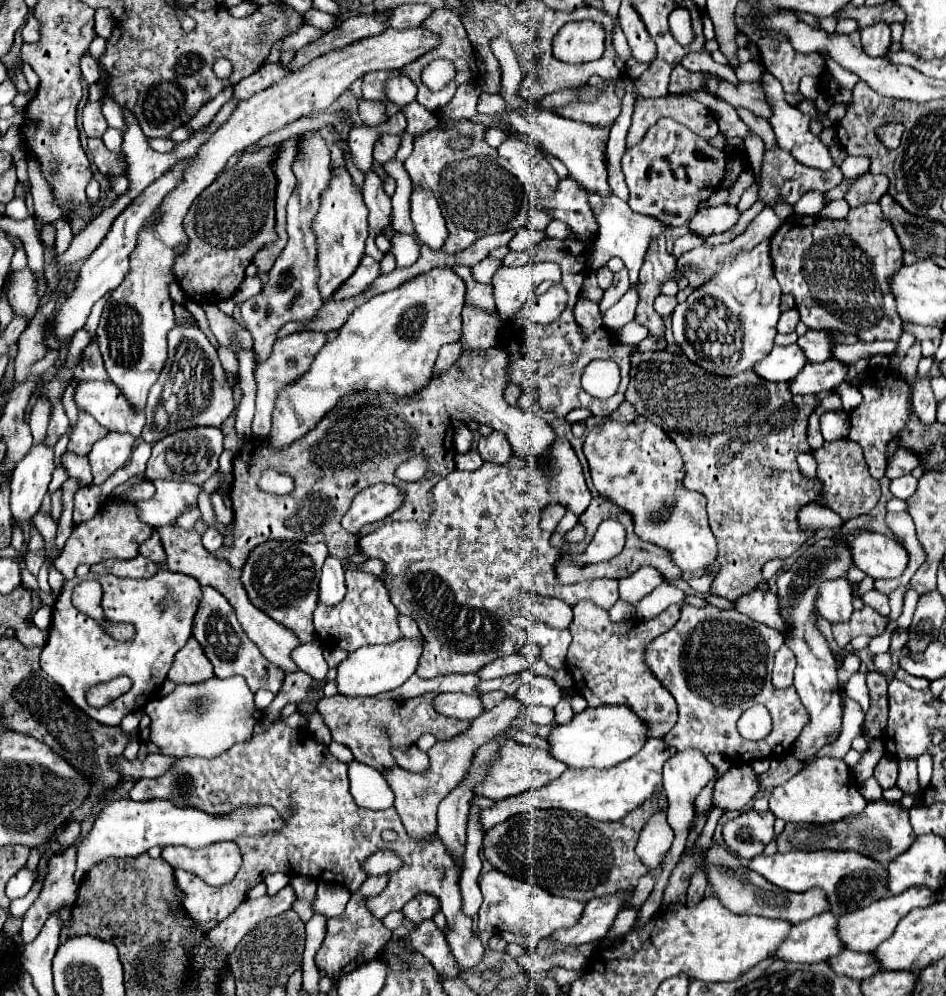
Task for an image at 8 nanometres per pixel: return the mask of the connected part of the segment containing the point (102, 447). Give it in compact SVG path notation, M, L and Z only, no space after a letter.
M107 432L105 438L95 442L93 450L89 452L89 464L93 470L93 482L105 482L117 468L125 466L131 450L135 446L135 436L123 432Z

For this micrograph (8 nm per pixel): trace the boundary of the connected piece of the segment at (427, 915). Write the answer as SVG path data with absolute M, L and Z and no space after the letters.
M421 894L421 896L415 896L413 900L409 900L409 904L403 906L403 914L415 922L415 924L421 924L425 920L431 920L435 914L439 912L439 904L437 900L433 900L433 896L429 894Z

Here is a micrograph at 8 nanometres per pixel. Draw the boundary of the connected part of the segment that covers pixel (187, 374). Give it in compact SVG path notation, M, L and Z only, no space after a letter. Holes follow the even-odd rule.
M175 326L169 336L169 356L165 360L165 366L159 374L159 380L153 384L149 390L145 414L147 414L147 424L139 436L143 442L157 442L163 436L175 434L179 430L187 428L197 428L197 426L213 426L221 428L221 424L227 420L227 416L233 410L233 392L225 380L223 366L217 358L217 350L209 344L205 334L199 328L185 328L185 326ZM159 400L163 400L163 406L167 410L167 426L163 430L153 428L153 410Z

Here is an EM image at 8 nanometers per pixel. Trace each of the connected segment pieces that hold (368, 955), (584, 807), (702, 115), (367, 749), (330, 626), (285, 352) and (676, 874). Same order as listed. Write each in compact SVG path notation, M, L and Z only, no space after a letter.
M369 876L365 880L361 892L359 894L355 892L351 896L349 908L341 916L327 920L325 940L315 954L315 962L317 962L318 968L324 970L333 980L337 980L345 972L351 972L353 968L357 968L369 960L379 958L383 946L391 938L391 932L383 926L382 920L375 918L365 908L365 896L379 894L385 888L385 884L387 884L387 876Z
M651 738L649 744L645 744L645 748L637 756L633 756L633 760L627 760L625 764L617 764L609 770L567 768L567 772L563 772L561 778L557 778L553 784L547 784L539 792L525 792L515 798L499 800L493 808L485 808L481 812L483 830L489 830L495 824L499 824L515 814L533 812L537 808L563 808L569 812L585 812L589 818L599 820L599 822L621 820L635 808L643 806L645 800L657 796L663 790L661 770L663 770L663 764L673 754L675 754L675 750L671 750L663 738Z
M683 96L649 98L649 100L641 100L635 106L633 122L627 134L627 148L639 144L639 140L647 134L647 128L657 124L661 118L671 118L675 122L681 122L691 132L699 134L703 140L711 140L719 134L719 124L715 120L715 114L703 104Z
M427 692L407 700L377 700L377 698L347 698L347 696L331 696L321 698L317 702L317 710L321 712L325 724L331 730L335 742L345 744L355 760L369 764L377 770L395 766L391 756L391 746L415 744L417 738L425 732L431 732L437 740L451 740L465 730L469 730L470 722L461 722L457 718L443 716L435 710L435 698L439 692Z
M347 570L345 584L347 596L341 604L326 607L318 603L313 612L313 626L319 640L325 642L325 646L339 646L347 652L353 652L367 644L391 644L393 640L399 640L401 632L395 620L397 608L389 600L389 592L385 590L383 580L369 572Z
M297 332L291 336L285 336L275 342L273 352L265 364L259 364L255 370L255 380L257 380L257 406L255 406L255 420L253 420L253 438L263 440L269 434L271 428L271 410L273 402L277 396L277 390L281 384L289 384L289 380L295 380L309 368L313 362L313 356L323 348L325 344L325 334L323 332Z
M711 842L711 846L707 850L703 850L695 844L693 848L685 850L681 854L681 858L679 858L677 866L673 868L669 882L663 890L661 910L679 910L685 904L689 882L699 870L705 874L705 878L707 878L713 894L719 898L719 902L735 914L759 914L759 916L783 918L793 924L799 924L815 914L829 910L829 902L825 900L825 892L821 892L819 888L811 888L801 894L781 890L775 884L771 884L769 880L765 880L761 874L757 874L757 872L749 870L745 864L741 864L737 854L733 854L725 844L717 844L717 842Z

